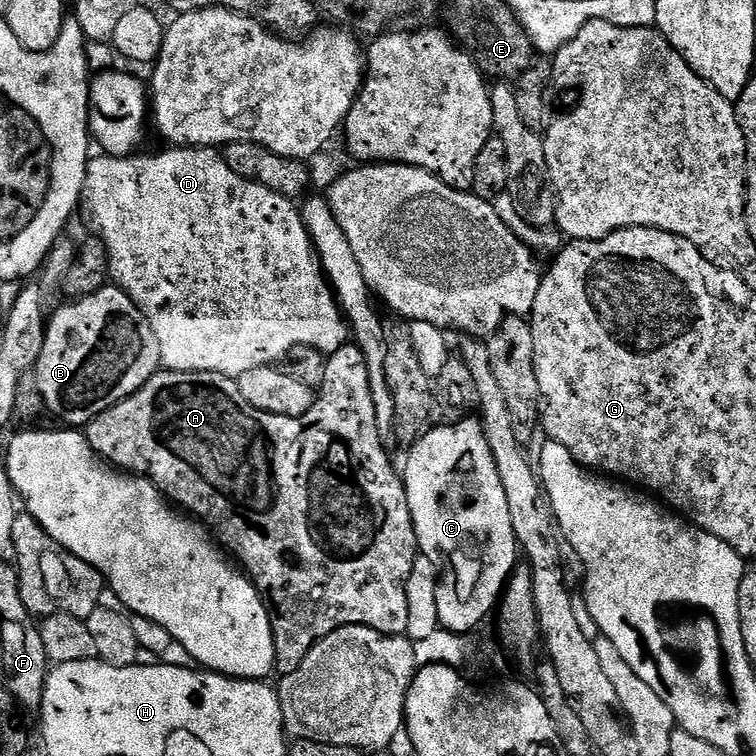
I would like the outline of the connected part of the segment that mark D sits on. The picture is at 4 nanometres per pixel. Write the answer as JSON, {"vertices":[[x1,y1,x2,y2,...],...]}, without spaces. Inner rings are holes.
{"vertices":[[172,146,167,150,169,152,160,152,157,156,93,155,88,161,82,197,83,211,88,211,88,220,92,223,91,231,99,236,108,251,108,270,115,287,122,289,152,323,161,365,169,372,217,372,239,378,246,370,275,365,281,358,287,357,289,350,298,346,315,344,325,354,339,348,346,336,346,324,335,303,324,304,324,300,333,299,334,293,316,258,301,209,297,205,295,208,292,205,295,203,289,197,266,190,266,186,258,186,234,174,215,147]]}

